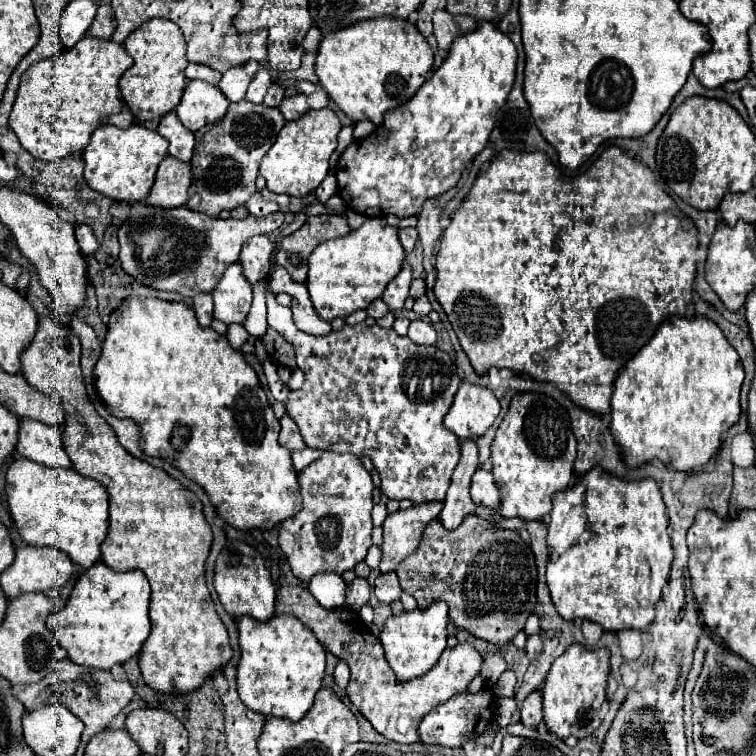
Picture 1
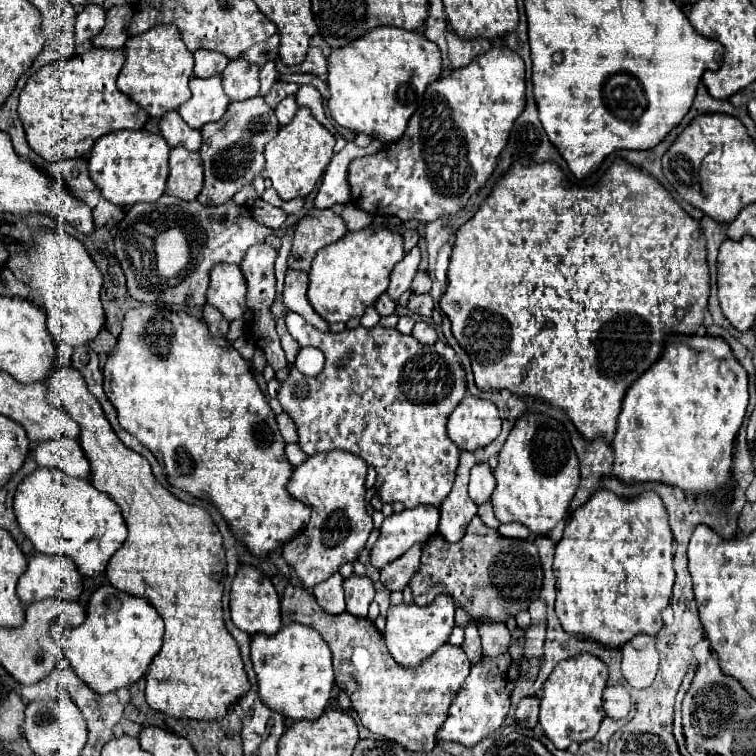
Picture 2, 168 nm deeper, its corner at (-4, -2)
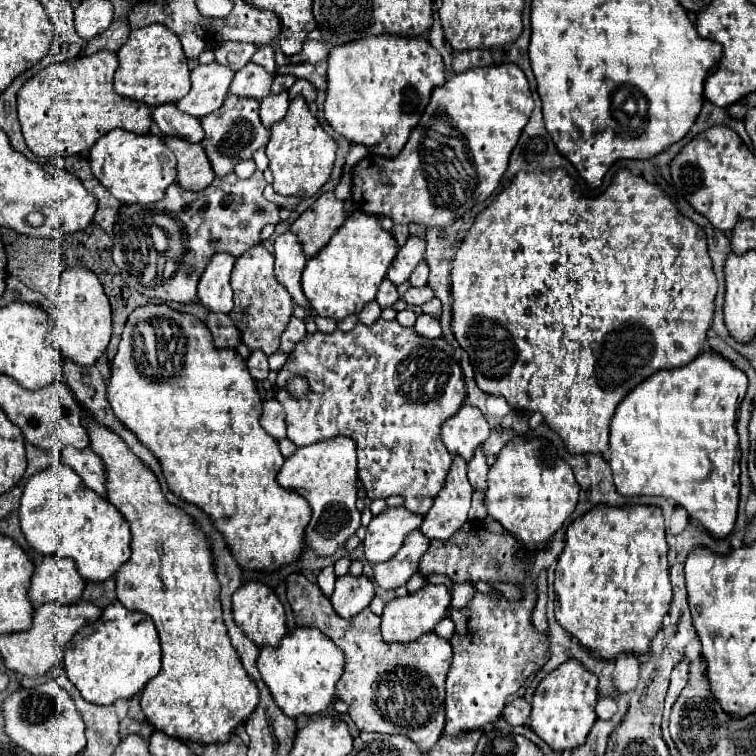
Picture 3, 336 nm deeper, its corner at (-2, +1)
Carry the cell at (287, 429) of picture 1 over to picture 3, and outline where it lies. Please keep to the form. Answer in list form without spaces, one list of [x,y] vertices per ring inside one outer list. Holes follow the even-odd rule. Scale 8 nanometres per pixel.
[[[270,400],[264,404],[264,412],[260,418],[262,428],[274,436],[276,440],[286,438],[286,424],[284,424],[284,414],[282,414],[282,406],[278,404],[278,400]]]

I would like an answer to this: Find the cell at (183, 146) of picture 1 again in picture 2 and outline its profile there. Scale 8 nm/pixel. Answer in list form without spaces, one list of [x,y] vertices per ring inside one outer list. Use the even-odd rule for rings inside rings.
[[[168,111],[160,119],[160,133],[166,139],[170,147],[186,147],[188,151],[198,151],[202,145],[202,135],[200,129],[192,129],[180,115],[178,111]]]

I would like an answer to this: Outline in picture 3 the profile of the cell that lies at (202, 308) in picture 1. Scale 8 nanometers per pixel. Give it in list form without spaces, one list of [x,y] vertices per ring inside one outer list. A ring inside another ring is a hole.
[[[210,312],[206,326],[218,348],[236,348],[240,344],[240,332],[228,314]]]

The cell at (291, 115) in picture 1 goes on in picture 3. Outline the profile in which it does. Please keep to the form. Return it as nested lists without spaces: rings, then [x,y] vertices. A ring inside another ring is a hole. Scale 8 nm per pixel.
[[[280,92],[276,96],[270,94],[270,96],[262,98],[260,100],[260,116],[262,116],[262,122],[268,128],[272,124],[280,122],[286,116],[286,112],[288,112],[288,104],[290,104],[290,100],[288,100],[288,94],[286,92]]]

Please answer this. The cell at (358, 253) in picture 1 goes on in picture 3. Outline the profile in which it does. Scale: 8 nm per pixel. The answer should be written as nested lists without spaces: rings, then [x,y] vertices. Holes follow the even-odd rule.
[[[356,210],[338,232],[322,254],[308,260],[302,274],[302,290],[316,316],[328,316],[336,322],[350,314],[358,314],[364,304],[376,298],[382,280],[388,274],[392,260],[396,258],[398,244],[390,232],[386,232],[378,218]]]

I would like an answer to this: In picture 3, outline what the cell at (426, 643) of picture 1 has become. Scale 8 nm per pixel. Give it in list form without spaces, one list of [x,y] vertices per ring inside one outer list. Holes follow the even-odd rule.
[[[426,584],[416,594],[406,594],[402,598],[394,598],[384,606],[382,614],[382,636],[386,644],[412,644],[418,638],[434,632],[436,624],[446,618],[450,608],[450,592],[440,584]]]

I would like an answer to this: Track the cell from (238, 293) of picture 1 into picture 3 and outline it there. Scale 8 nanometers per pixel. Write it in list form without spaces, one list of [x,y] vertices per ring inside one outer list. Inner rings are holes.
[[[218,252],[212,256],[206,266],[200,284],[198,284],[198,300],[212,312],[228,314],[232,310],[232,288],[230,276],[236,258],[228,252]]]

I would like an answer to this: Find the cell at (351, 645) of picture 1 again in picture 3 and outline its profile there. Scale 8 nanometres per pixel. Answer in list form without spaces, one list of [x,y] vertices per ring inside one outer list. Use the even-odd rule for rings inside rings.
[[[290,574],[286,578],[286,598],[292,606],[296,626],[318,628],[344,652],[346,664],[342,678],[336,684],[336,696],[348,704],[348,714],[354,720],[354,724],[362,732],[402,734],[410,738],[420,748],[420,752],[424,754],[430,752],[430,748],[438,742],[444,730],[444,680],[452,666],[452,656],[454,656],[450,642],[432,632],[430,636],[422,636],[418,644],[408,644],[408,646],[384,644],[380,634],[380,618],[372,614],[370,608],[364,608],[360,614],[352,618],[342,618],[334,612],[330,600],[320,594],[320,588],[310,580],[306,580],[306,576],[302,574]]]

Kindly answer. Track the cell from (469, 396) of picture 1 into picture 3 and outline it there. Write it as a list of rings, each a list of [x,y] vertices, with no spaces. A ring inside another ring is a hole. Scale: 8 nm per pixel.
[[[462,404],[460,410],[442,424],[442,442],[446,444],[452,456],[462,456],[470,460],[474,450],[482,446],[490,436],[490,424],[486,422],[484,414],[472,406]]]

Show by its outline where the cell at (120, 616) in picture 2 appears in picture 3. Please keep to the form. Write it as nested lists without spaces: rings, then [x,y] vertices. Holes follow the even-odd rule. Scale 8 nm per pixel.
[[[120,602],[106,606],[94,624],[78,630],[64,652],[68,678],[80,690],[82,698],[94,704],[112,704],[118,698],[138,694],[158,674],[160,660],[160,638],[150,616],[128,610]]]

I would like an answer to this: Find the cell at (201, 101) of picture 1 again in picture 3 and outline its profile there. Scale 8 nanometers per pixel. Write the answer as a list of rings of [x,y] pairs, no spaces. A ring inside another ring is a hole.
[[[218,62],[202,66],[198,64],[190,72],[190,82],[192,90],[188,96],[176,102],[178,110],[194,116],[194,118],[204,118],[210,112],[218,110],[228,96],[228,86],[234,78],[234,72]]]

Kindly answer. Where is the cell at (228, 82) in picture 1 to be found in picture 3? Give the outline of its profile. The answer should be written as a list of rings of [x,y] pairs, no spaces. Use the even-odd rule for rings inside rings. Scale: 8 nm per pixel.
[[[250,62],[236,72],[230,84],[230,94],[262,100],[266,94],[270,94],[270,80],[272,76],[262,66]]]

